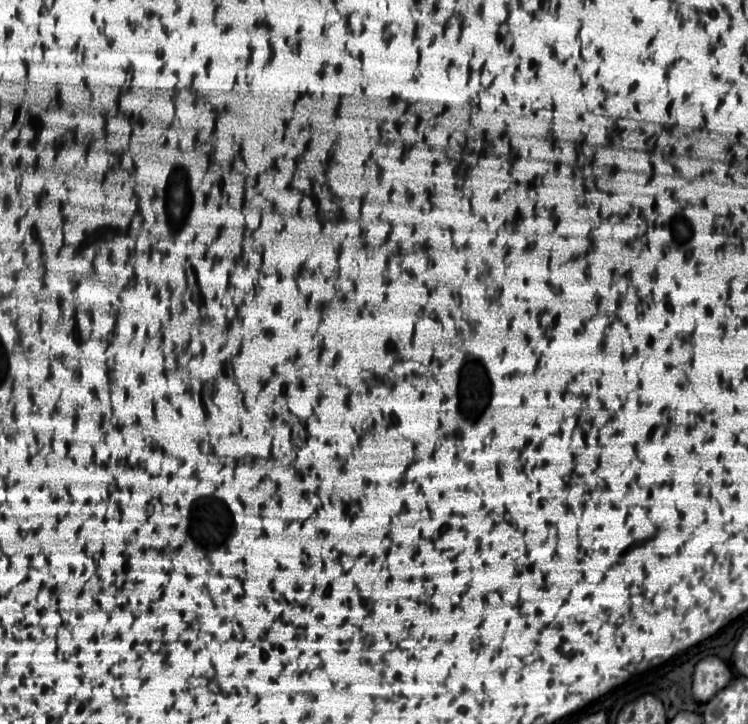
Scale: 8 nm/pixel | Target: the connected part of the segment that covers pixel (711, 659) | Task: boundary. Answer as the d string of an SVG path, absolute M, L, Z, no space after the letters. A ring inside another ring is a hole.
M708 656L696 664L692 680L692 696L696 702L708 702L720 692L720 688L728 686L732 672L718 656Z

